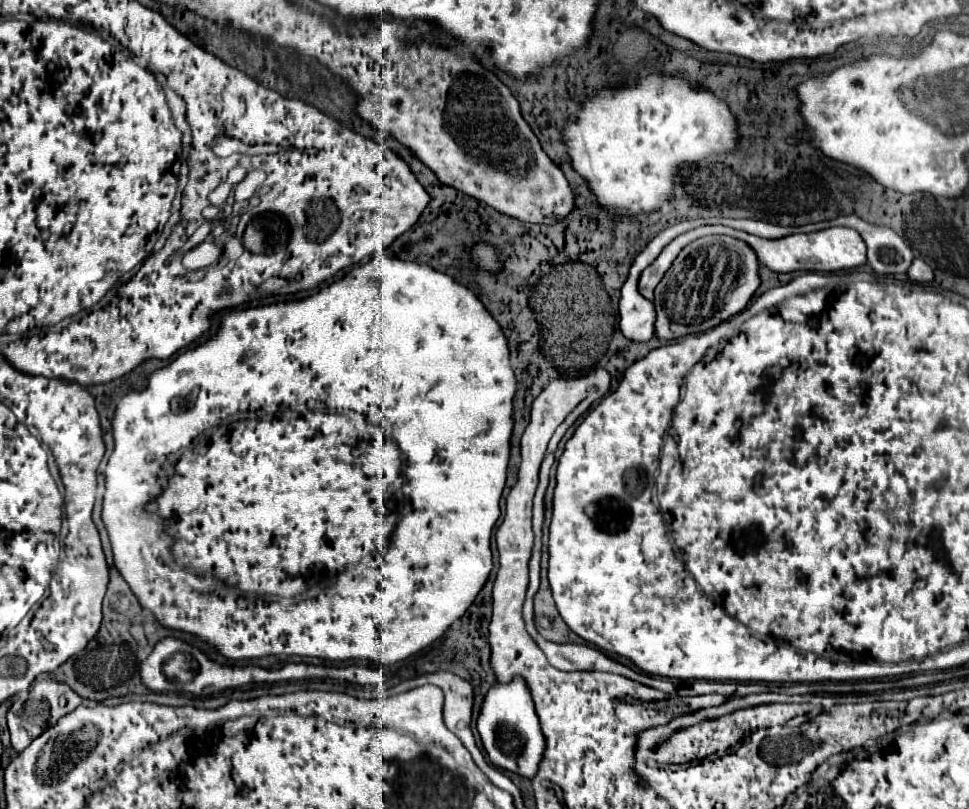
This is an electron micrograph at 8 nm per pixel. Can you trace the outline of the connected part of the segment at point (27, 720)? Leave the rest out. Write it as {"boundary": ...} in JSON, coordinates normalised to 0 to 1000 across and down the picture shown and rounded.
{"boundary":[[[45,839],[41,844],[37,844],[25,862],[17,862],[12,867],[12,874],[8,879],[8,901],[10,901],[10,916],[12,923],[21,931],[25,928],[33,913],[37,913],[41,906],[45,906],[52,896],[58,896],[58,891],[66,884],[70,884],[74,876],[78,876],[80,871],[91,871],[95,874],[97,867],[85,864],[83,859],[78,859],[68,844],[56,842],[56,839]]]}

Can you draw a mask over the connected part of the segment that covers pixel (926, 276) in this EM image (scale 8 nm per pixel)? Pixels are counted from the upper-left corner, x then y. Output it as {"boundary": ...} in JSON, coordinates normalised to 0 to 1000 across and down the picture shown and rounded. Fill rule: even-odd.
{"boundary":[[[943,320],[939,333],[937,333],[937,342],[943,350],[960,350],[964,345],[964,335],[960,333],[960,328],[956,328],[956,323],[951,320]]]}

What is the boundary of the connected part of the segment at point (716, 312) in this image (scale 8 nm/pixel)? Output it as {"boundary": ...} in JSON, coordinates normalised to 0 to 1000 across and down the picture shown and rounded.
{"boundary":[[[745,290],[718,295],[704,308],[675,360],[677,414],[693,422],[706,414],[727,412],[768,384],[782,352],[782,323],[768,298]]]}

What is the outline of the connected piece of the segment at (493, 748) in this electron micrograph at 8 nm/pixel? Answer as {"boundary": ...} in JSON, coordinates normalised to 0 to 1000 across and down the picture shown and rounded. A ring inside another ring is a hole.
{"boundary":[[[530,837],[526,844],[510,844],[499,859],[497,876],[491,891],[499,926],[512,948],[530,953],[549,963],[555,953],[555,943],[561,931],[561,911],[551,879],[547,852],[539,837]]]}

